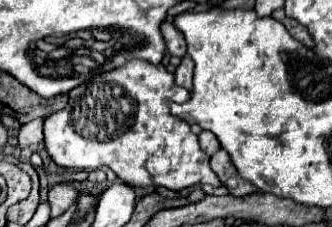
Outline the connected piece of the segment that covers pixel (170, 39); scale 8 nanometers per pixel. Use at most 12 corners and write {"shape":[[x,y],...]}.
{"shape":[[167,20],[161,36],[171,56],[183,58],[187,44],[181,32]]}

